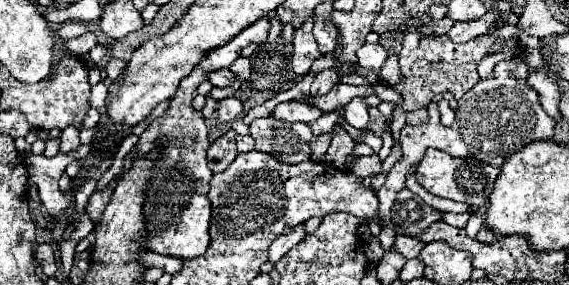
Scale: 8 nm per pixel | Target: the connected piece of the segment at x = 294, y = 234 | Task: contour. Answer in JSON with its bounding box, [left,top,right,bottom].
[269,226,305,264]

